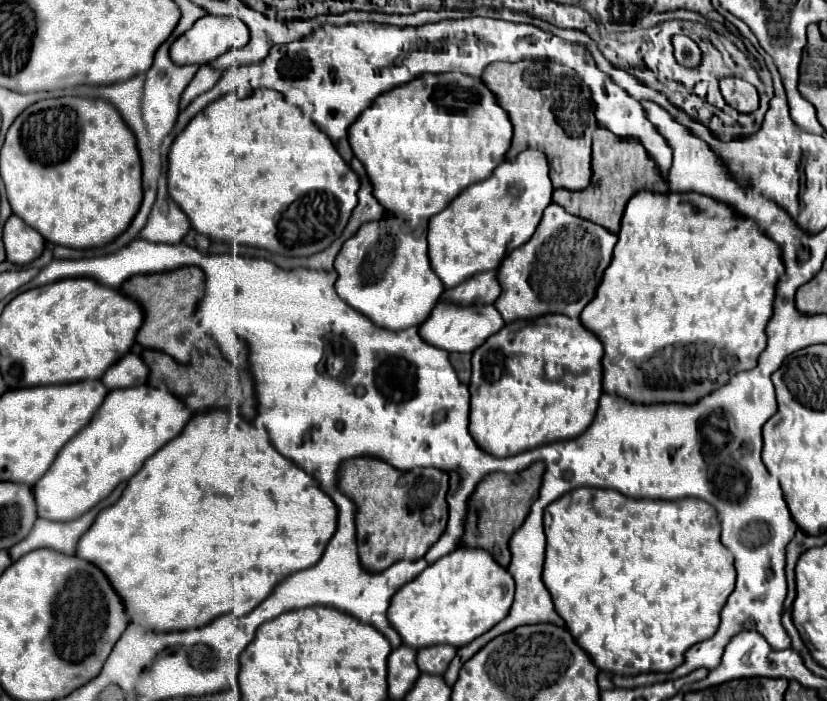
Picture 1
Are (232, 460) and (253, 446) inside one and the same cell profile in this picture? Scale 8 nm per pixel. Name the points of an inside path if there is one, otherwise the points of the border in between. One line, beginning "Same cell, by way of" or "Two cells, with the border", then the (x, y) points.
Same cell, by way of (238, 445)

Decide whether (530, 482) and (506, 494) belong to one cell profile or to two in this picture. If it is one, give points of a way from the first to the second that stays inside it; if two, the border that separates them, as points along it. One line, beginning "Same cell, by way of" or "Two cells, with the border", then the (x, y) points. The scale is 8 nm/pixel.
Same cell, by way of (518, 490)

